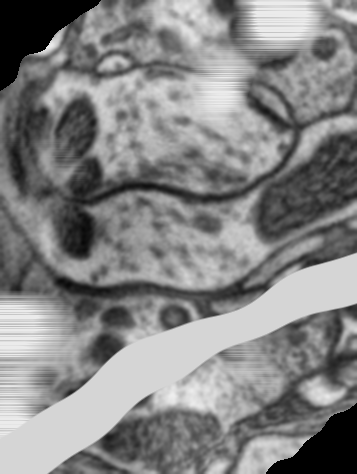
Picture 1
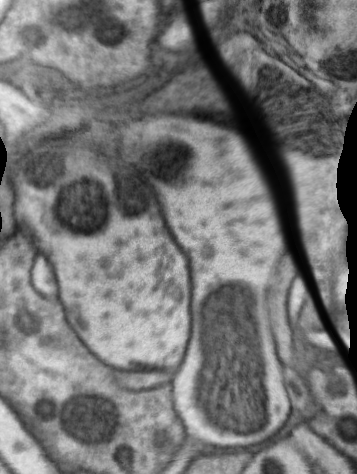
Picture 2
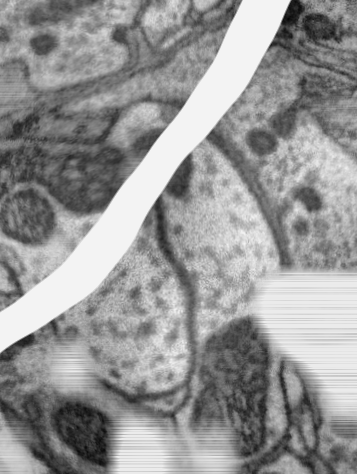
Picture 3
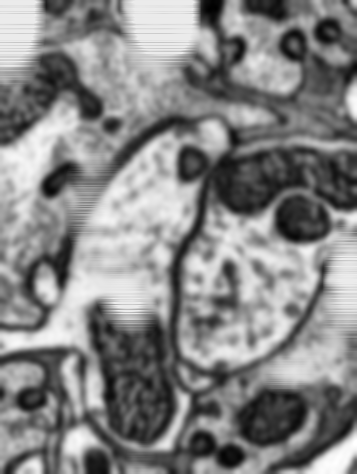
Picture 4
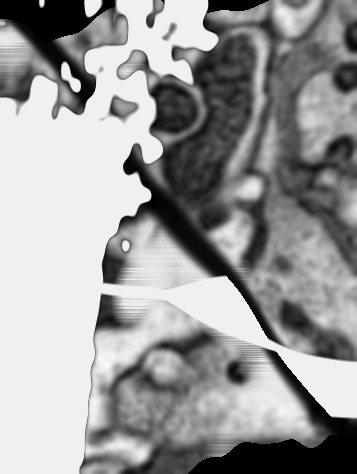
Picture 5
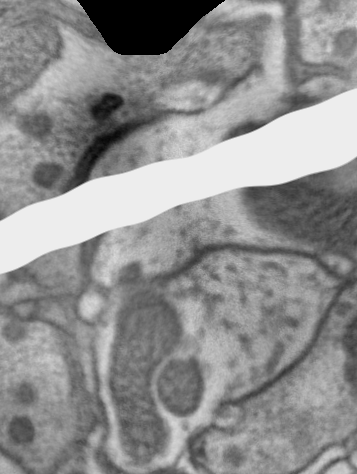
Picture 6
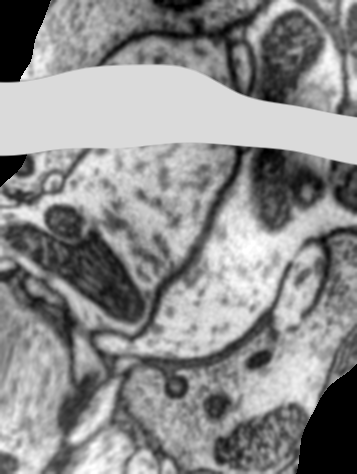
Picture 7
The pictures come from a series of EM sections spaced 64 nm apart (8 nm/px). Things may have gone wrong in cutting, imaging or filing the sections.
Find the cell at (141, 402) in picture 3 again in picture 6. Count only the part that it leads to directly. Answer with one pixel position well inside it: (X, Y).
(342, 266)

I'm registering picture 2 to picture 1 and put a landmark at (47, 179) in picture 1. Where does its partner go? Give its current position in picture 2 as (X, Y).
(91, 159)

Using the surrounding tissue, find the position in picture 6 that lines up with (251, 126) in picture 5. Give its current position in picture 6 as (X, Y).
(105, 373)

